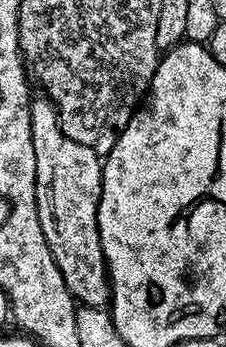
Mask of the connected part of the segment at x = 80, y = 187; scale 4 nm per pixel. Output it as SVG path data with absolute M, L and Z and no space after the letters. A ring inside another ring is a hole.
M36 98L32 101L30 109L30 132L34 138L34 158L36 159L36 209L38 210L38 222L42 222L42 234L46 234L46 242L50 246L50 254L54 254L54 262L70 290L72 299L86 308L104 308L109 303L112 295L112 286L108 282L108 263L102 254L102 242L98 234L98 202L102 194L102 174L104 165L101 153L94 151L90 146L82 146L74 142L74 138L66 138L66 134L60 128L60 119L56 117L56 105L47 98Z

